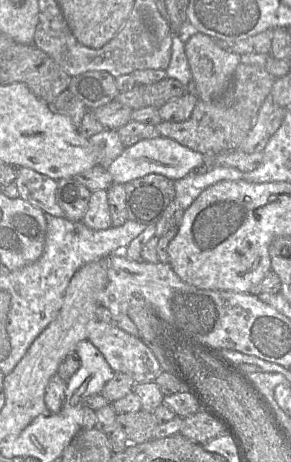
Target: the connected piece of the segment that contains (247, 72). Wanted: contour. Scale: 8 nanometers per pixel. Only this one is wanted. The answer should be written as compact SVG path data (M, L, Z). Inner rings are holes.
M240 63L236 67L229 89L220 99L213 102L198 99L187 121L162 121L155 127L160 136L173 139L204 155L218 155L237 150L251 130L275 80L272 75L258 66Z

